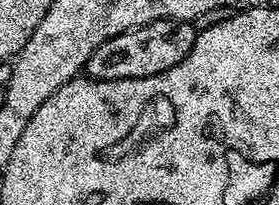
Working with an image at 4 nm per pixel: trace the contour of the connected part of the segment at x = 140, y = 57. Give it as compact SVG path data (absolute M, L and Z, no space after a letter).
M157 20L139 28L108 38L88 58L84 69L91 80L119 80L120 78L148 78L172 70L176 62L184 62L196 42L199 29L189 20Z

